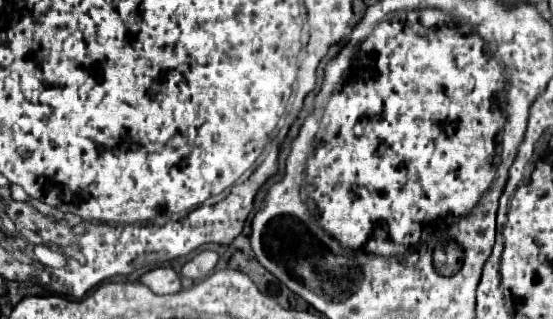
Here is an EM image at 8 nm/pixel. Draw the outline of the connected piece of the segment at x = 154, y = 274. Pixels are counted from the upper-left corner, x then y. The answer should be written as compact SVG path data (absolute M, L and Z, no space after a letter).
M172 267L152 269L146 275L142 275L140 283L144 283L146 287L150 287L158 295L170 295L170 293L182 291L182 281L180 281L178 273Z

